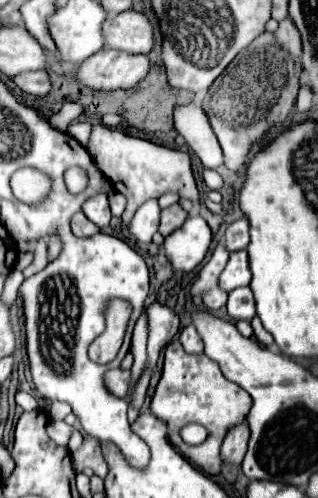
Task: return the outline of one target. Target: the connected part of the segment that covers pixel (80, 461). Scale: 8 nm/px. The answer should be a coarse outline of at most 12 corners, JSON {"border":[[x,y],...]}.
{"border":[[84,437],[72,455],[74,469],[90,467],[102,479],[109,471],[100,439]]}

